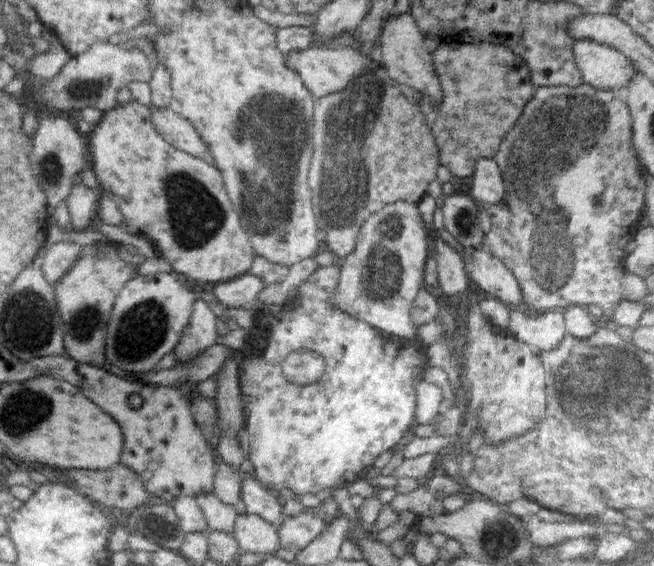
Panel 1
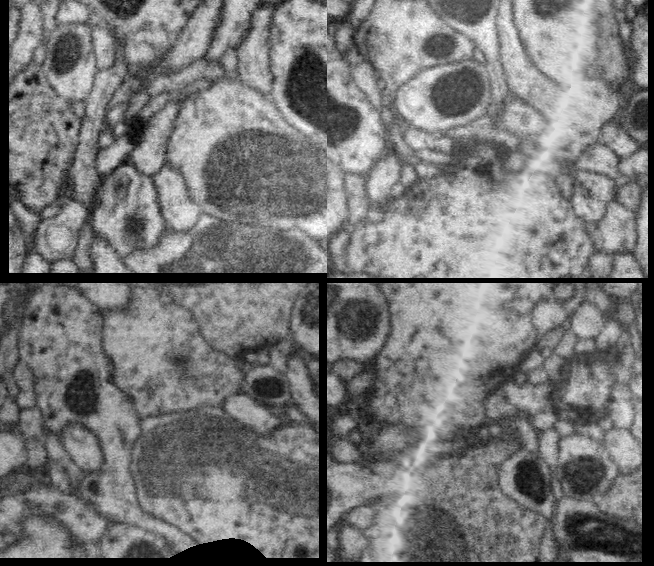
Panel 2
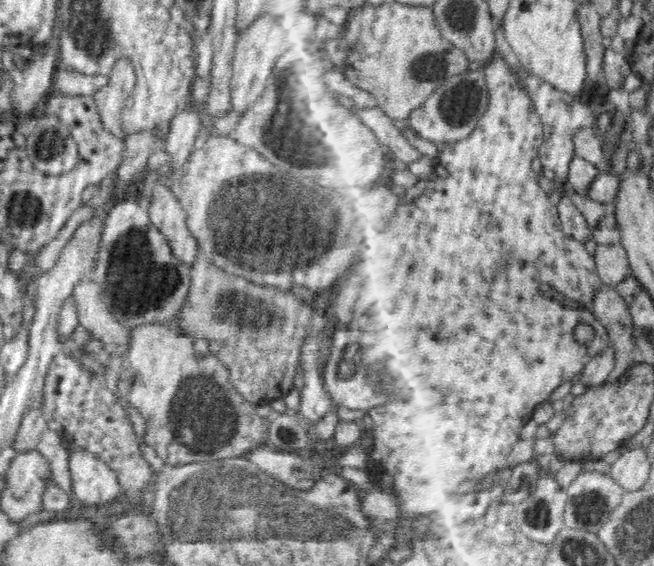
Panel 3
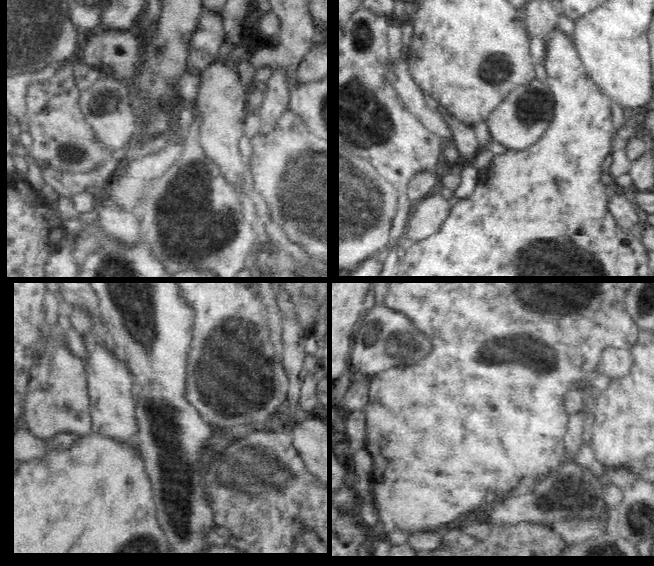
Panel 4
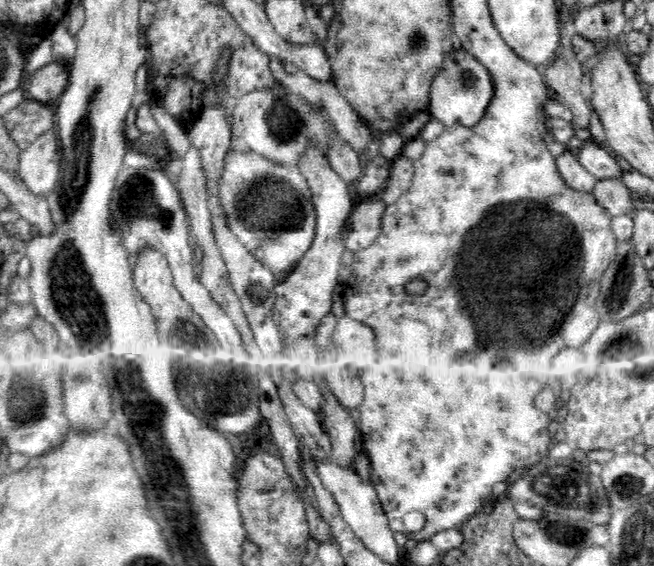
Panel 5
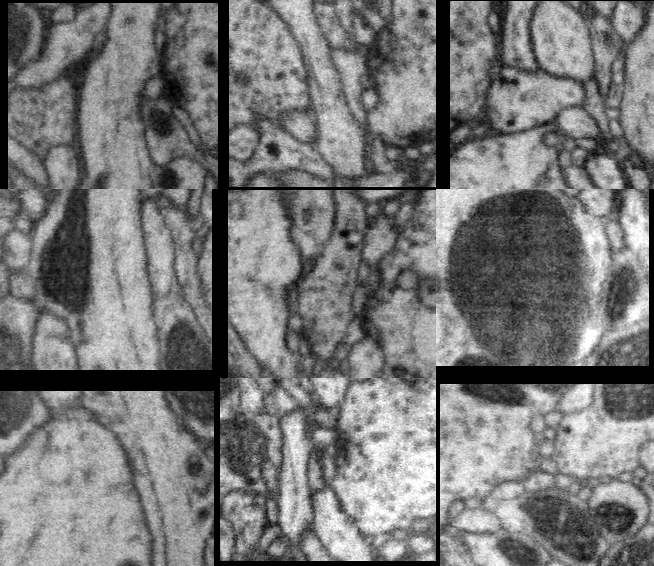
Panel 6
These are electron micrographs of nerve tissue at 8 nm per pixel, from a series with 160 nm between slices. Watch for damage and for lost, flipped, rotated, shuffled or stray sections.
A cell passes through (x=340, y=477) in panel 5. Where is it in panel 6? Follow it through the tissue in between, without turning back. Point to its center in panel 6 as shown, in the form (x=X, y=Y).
(x=345, y=541)

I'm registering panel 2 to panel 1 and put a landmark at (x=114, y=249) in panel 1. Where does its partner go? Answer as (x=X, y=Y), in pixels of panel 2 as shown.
(x=371, y=50)

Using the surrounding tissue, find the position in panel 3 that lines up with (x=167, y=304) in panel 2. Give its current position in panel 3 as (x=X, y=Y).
(x=183, y=366)

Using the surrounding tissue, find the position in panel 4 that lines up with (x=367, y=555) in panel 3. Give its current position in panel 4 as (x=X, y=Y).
(x=367, y=531)

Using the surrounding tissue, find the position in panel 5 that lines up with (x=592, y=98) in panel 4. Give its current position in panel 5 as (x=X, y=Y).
(x=513, y=67)

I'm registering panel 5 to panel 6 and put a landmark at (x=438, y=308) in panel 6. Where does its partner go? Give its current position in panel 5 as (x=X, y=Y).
(x=439, y=311)

